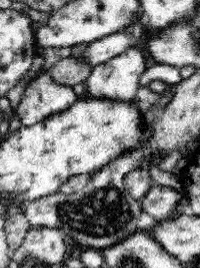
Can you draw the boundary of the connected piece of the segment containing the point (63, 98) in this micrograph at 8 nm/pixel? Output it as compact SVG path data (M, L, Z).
M50 71L28 83L23 97L16 107L22 126L29 127L60 113L80 99L73 87L54 83Z

